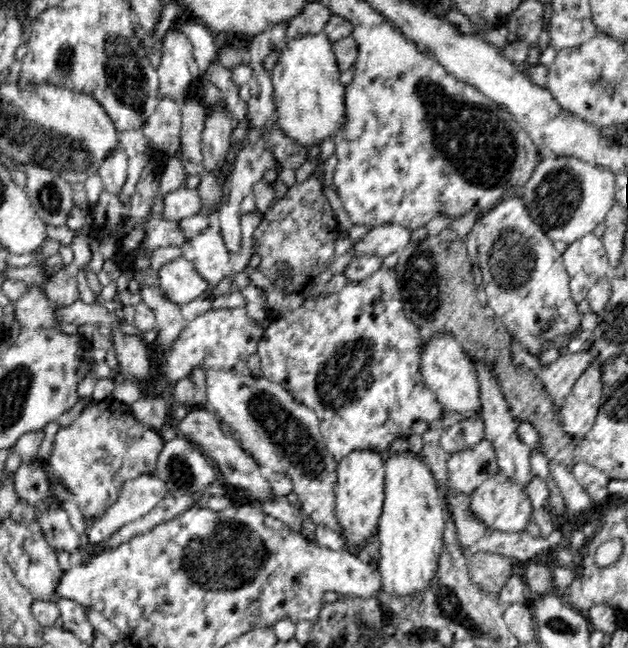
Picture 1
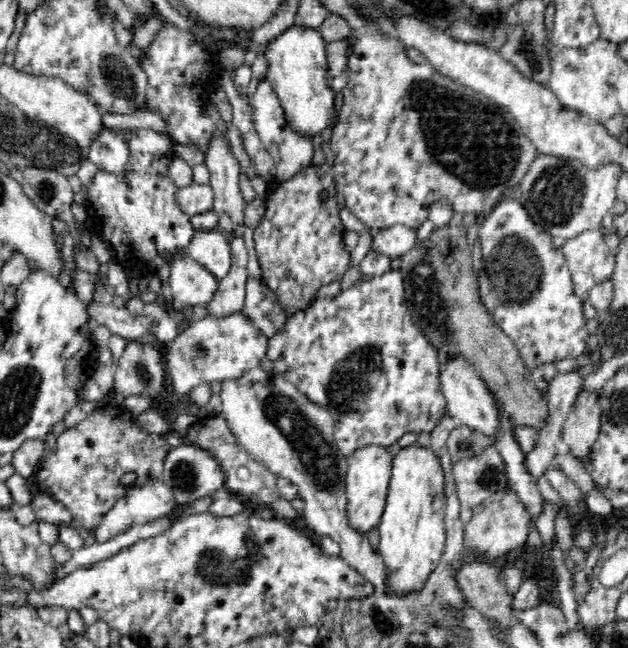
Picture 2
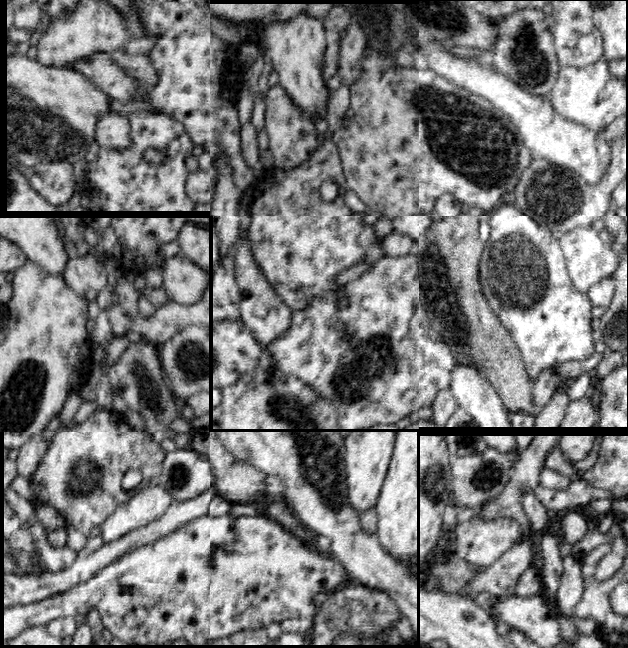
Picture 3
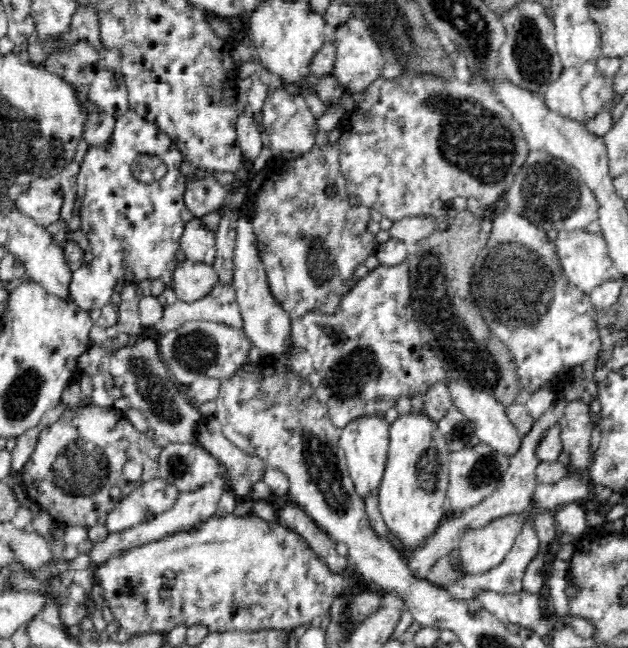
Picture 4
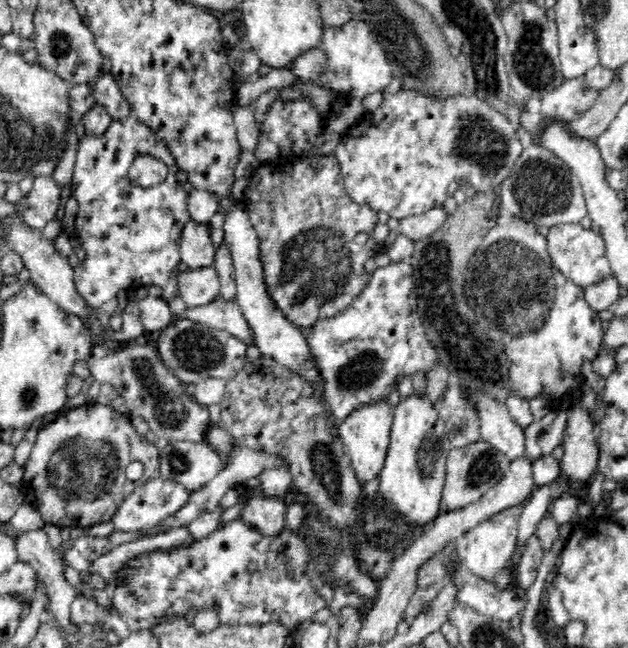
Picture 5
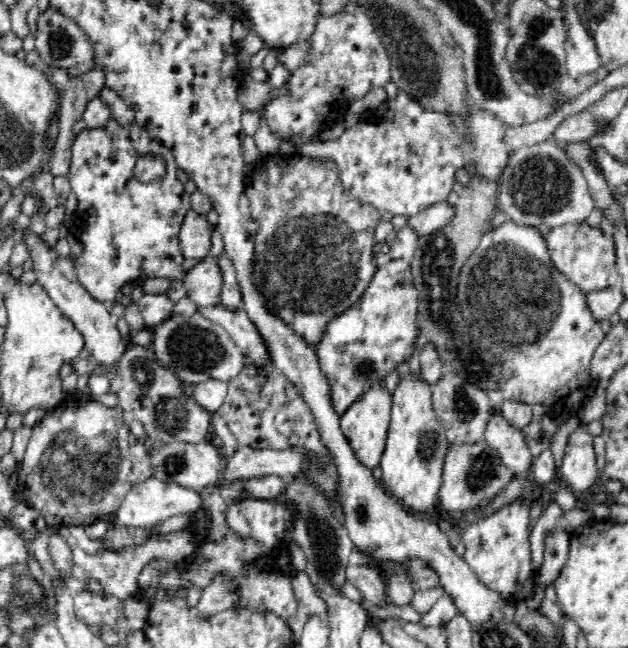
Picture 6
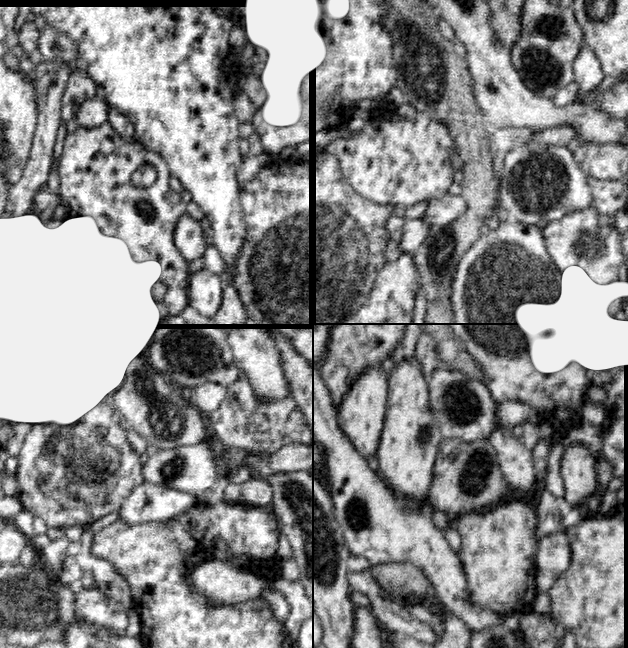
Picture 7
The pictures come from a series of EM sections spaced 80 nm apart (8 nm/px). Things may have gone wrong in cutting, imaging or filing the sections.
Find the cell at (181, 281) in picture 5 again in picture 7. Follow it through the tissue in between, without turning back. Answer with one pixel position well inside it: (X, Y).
(206, 289)

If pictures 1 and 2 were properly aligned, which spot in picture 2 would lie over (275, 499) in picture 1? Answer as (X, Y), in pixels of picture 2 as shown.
(284, 504)

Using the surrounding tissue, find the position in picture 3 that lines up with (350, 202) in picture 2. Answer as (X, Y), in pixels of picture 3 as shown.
(356, 196)

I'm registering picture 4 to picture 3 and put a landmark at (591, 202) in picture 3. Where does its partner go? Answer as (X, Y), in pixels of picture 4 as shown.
(593, 199)

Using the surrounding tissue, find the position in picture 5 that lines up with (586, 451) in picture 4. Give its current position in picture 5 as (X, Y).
(586, 448)

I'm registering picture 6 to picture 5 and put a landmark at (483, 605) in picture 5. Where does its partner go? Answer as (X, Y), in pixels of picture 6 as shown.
(488, 607)

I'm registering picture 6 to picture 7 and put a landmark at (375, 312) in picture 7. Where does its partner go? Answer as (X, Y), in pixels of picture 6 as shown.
(373, 313)

